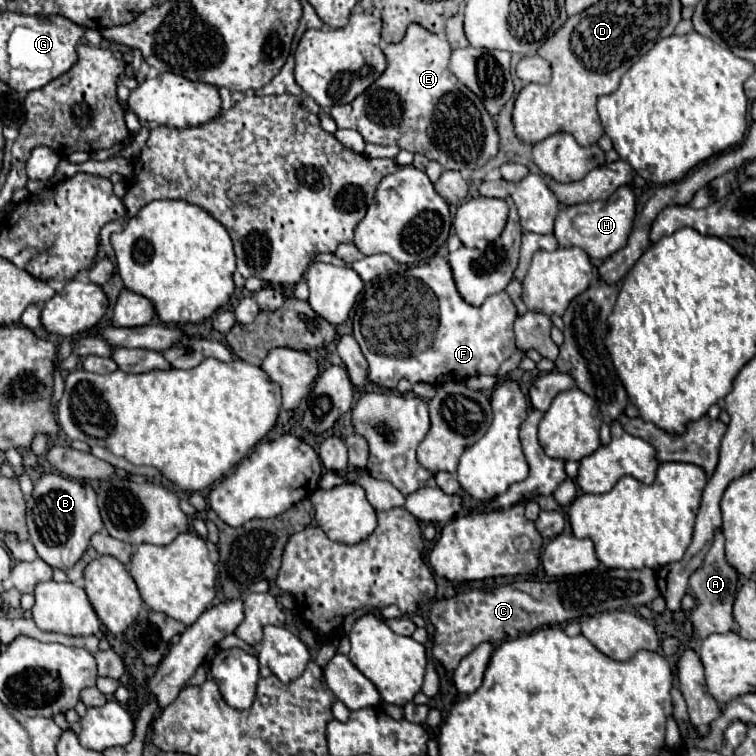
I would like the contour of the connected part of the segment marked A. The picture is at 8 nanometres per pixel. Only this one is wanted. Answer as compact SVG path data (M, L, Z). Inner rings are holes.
M721 530L715 532L713 544L701 564L699 570L695 570L689 578L689 588L697 600L695 608L689 614L689 624L693 628L693 638L707 638L709 634L715 632L731 632L735 630L735 620L733 620L733 602L737 596L737 584L739 584L739 572L727 562L725 558L725 548L723 548L723 534Z

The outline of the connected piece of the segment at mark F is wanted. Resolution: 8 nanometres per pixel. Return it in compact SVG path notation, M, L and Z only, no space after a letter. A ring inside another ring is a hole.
M435 256L431 262L423 266L411 266L393 278L375 280L363 292L363 304L353 320L353 336L361 346L363 356L367 358L367 378L383 388L395 388L399 380L407 378L411 384L429 382L439 386L443 382L461 382L469 376L497 376L499 366L513 356L515 348L515 334L513 322L517 318L515 304L507 296L507 292L499 292L489 296L481 308L473 308L465 304L461 296L457 296L457 288L453 284L453 274L449 272L449 264L445 258ZM367 320L367 328L361 324Z

